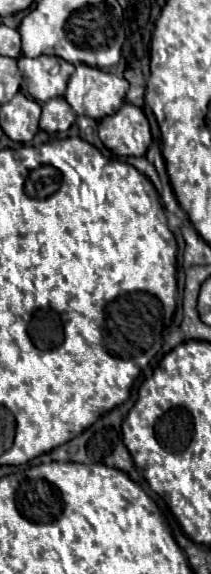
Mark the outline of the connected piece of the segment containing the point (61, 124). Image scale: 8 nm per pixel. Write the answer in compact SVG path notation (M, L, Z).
M55 97L55 99L47 101L41 108L39 127L43 131L47 131L47 133L67 131L75 121L75 113L73 113L73 109L67 105L67 101L63 97Z

